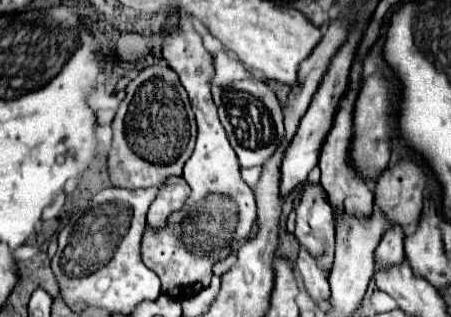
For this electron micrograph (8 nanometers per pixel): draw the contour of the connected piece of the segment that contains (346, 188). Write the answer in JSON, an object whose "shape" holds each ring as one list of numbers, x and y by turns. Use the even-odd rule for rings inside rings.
{"shape":[[356,60,352,70,350,70,352,88,348,90,348,94,344,96,344,100,342,100,338,112,336,112,334,126,332,126,332,130,330,130,322,150,320,150,320,160,318,160,318,166,322,170,320,182,322,182,322,188,328,196,330,206,338,206,338,210,346,210,346,214,358,214,358,218,370,214,370,210,374,208,372,184,364,182,354,172,354,168,350,166,350,160,348,160,348,150,350,150,350,140,352,140,352,110,354,110,354,100,356,100,358,90,360,90,360,74,362,74,362,64,360,64,360,60]]}

